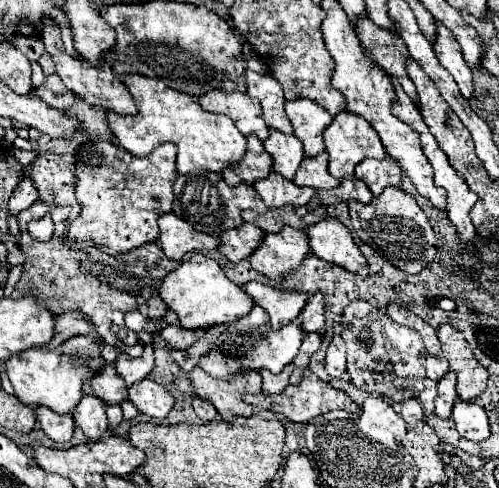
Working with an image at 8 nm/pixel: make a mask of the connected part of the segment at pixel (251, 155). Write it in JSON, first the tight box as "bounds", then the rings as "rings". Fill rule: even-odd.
{"bounds":[220,135,272,187],"rings":[[[248,135],[248,149],[244,153],[244,159],[238,165],[226,165],[226,169],[222,169],[220,175],[232,187],[238,185],[240,181],[254,183],[266,179],[270,171],[272,171],[272,159],[264,151],[262,141],[254,135]]]}

